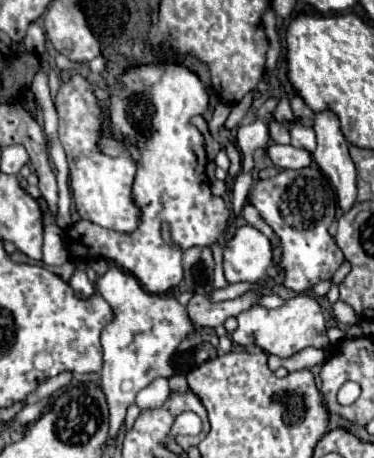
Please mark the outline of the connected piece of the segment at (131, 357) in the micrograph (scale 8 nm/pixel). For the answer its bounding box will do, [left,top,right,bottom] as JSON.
[97,265,197,437]

